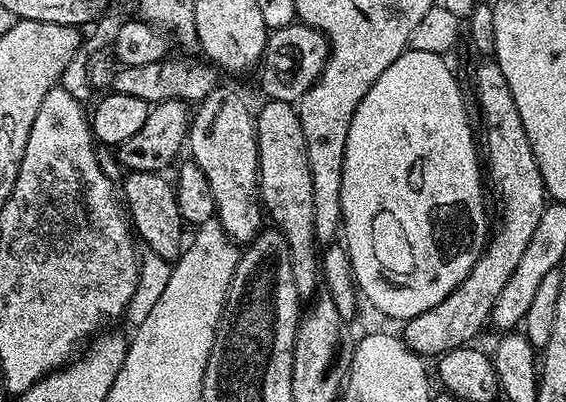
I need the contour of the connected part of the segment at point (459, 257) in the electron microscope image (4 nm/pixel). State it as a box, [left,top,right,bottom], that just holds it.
[341,48,487,320]

